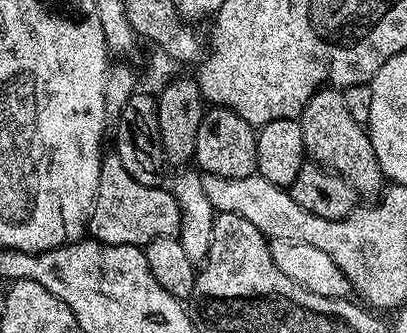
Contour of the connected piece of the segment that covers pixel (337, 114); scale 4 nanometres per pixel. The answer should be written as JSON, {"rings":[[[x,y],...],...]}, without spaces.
{"rings":[[[320,89],[316,91],[314,97],[305,105],[303,114],[299,116],[298,121],[301,125],[301,137],[305,137],[305,149],[314,162],[321,164],[322,167],[328,167],[331,171],[336,171],[360,196],[371,194],[374,196],[376,193],[382,192],[385,186],[385,176],[373,153],[373,145],[367,135],[366,126],[353,121],[353,116],[349,114],[349,108],[345,106],[342,90]]]}

